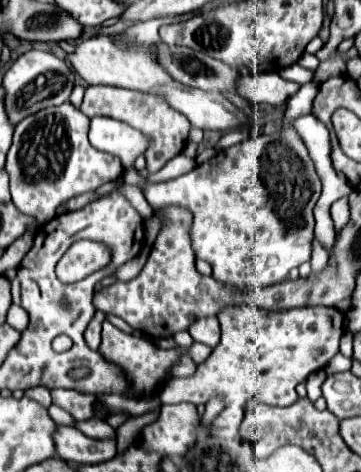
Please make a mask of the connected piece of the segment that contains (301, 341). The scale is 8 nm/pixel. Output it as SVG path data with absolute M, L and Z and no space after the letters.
M226 305L218 313L220 321L220 345L212 351L212 355L198 367L198 371L188 377L188 379L170 379L162 391L160 391L160 401L162 405L168 403L208 403L212 395L224 395L228 403L238 403L240 407L246 405L248 399L258 395L264 403L268 405L278 405L278 407L288 407L292 405L298 395L296 395L296 385L302 383L310 373L316 369L322 369L338 351L340 337L344 333L344 315L338 309L332 307L303 307L290 309L282 312L267 312L254 305L230 306Z

